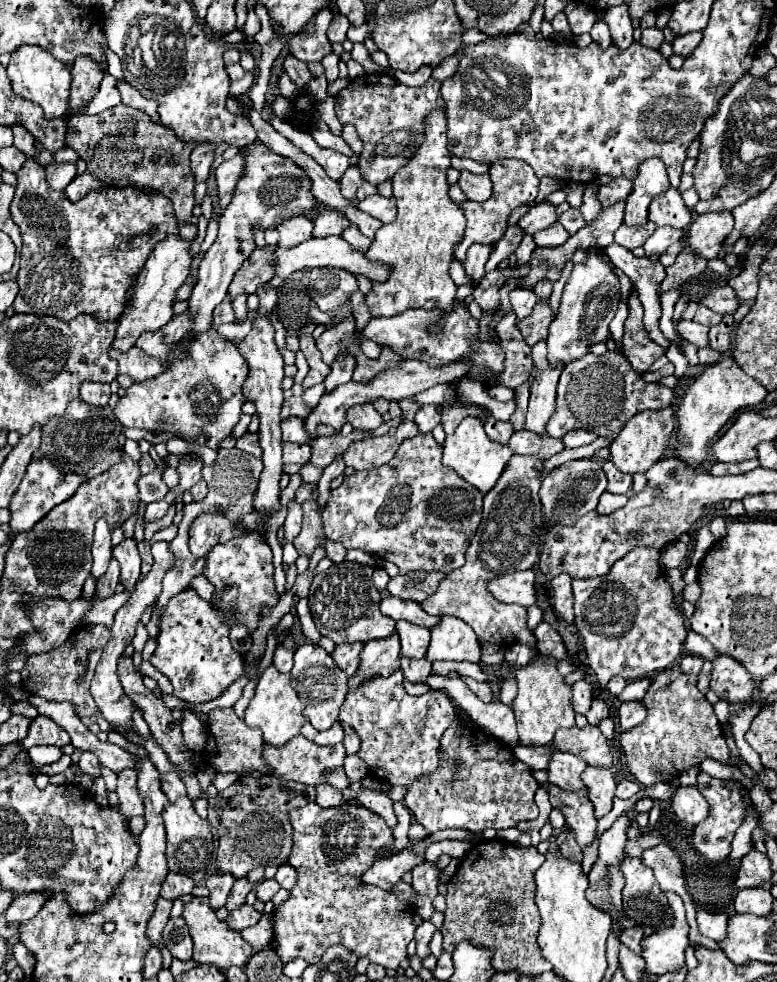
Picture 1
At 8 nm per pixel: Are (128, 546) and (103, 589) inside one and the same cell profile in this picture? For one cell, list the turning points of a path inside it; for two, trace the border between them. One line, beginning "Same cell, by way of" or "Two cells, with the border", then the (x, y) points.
Two cells, with the border (113, 557), (119, 561), (121, 567), (119, 583)

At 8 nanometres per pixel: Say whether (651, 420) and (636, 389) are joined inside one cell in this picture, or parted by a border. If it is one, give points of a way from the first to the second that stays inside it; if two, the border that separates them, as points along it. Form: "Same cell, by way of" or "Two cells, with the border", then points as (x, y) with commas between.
Two cells, with the border (613, 440), (618, 437), (624, 425), (626, 425), (626, 421), (629, 421), (634, 415), (647, 410), (660, 411), (660, 409), (675, 405)

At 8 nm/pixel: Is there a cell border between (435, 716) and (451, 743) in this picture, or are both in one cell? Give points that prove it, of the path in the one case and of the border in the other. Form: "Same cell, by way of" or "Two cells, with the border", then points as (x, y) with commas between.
Two cells, with the border (407, 788), (408, 785), (419, 780), (426, 773), (436, 772), (441, 759), (440, 748), (444, 731), (448, 729), (458, 715)

